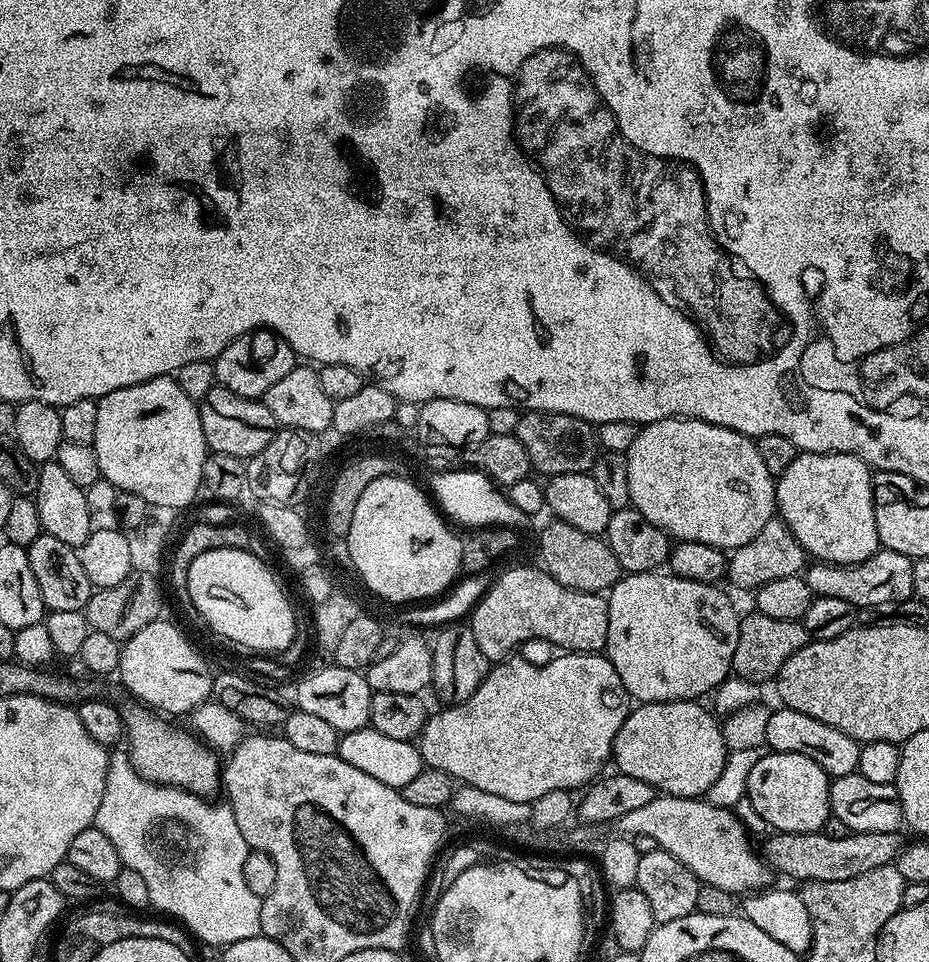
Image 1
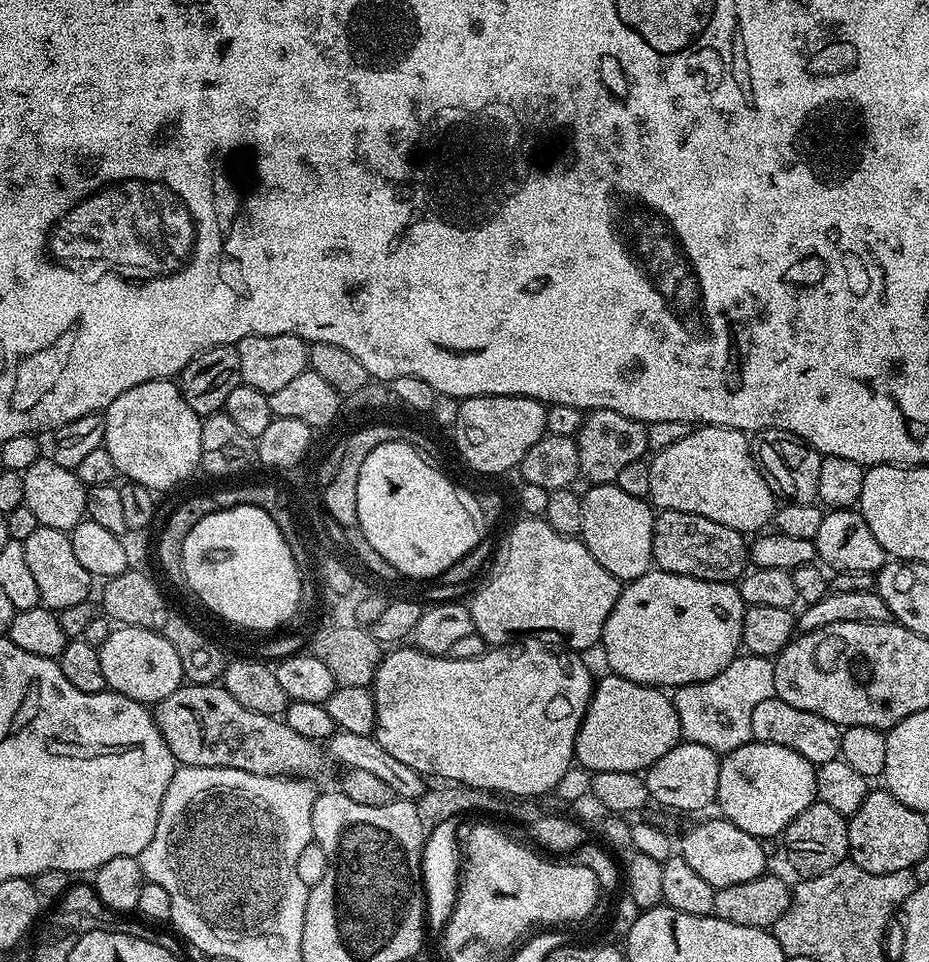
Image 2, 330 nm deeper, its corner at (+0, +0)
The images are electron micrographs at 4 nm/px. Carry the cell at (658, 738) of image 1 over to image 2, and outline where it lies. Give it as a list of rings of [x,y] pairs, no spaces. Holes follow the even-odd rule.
[[[607,674],[595,681],[592,700],[580,729],[576,735],[575,763],[589,773],[606,770],[643,773],[651,764],[658,762],[676,744],[681,743],[678,710],[672,704],[672,696],[667,691],[652,688],[648,684],[635,684],[615,674]]]

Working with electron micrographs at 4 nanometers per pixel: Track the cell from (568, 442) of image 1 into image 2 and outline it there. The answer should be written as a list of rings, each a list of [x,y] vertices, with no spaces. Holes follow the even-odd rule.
[[[601,408],[589,411],[574,437],[578,448],[580,474],[589,485],[611,484],[630,462],[645,459],[649,451],[648,429],[643,420]]]

